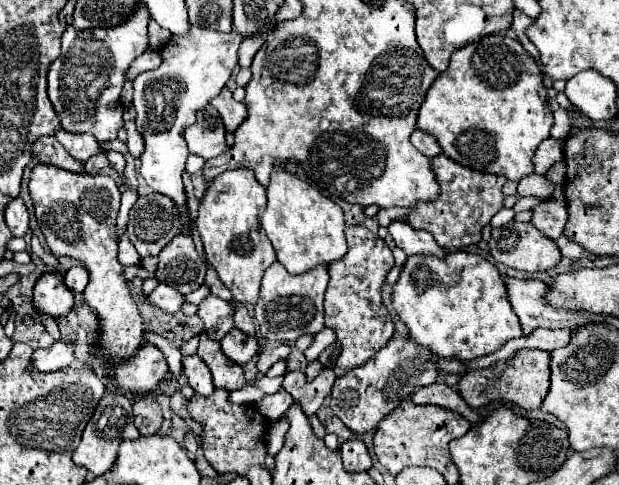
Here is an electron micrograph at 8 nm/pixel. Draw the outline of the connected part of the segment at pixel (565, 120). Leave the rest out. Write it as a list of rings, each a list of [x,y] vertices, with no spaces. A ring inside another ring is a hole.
[[[557,110],[555,112],[555,124],[553,124],[553,128],[551,128],[551,138],[561,138],[563,134],[567,134],[571,130],[571,120],[569,120],[569,116],[567,116],[567,112],[565,110]]]

